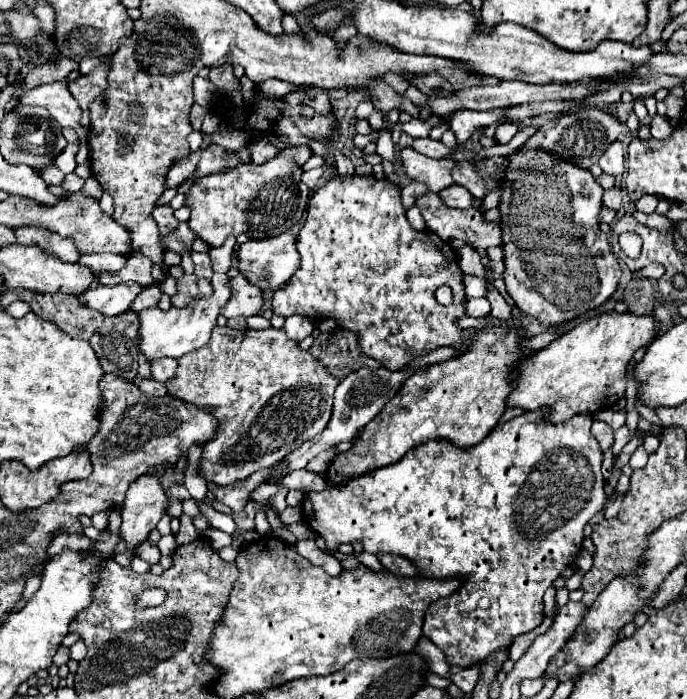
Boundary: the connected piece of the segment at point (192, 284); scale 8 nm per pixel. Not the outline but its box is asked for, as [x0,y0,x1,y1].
[172,274,212,308]

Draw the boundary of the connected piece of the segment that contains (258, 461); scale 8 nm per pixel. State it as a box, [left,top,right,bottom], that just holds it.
[166,326,340,486]

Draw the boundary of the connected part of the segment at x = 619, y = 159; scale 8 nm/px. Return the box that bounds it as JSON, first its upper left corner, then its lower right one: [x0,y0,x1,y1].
[598,140,624,176]

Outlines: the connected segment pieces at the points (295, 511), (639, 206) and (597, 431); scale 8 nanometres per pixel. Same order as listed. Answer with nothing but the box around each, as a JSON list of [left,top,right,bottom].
[[280,506,304,525],[636,196,658,214],[592,420,614,450]]

